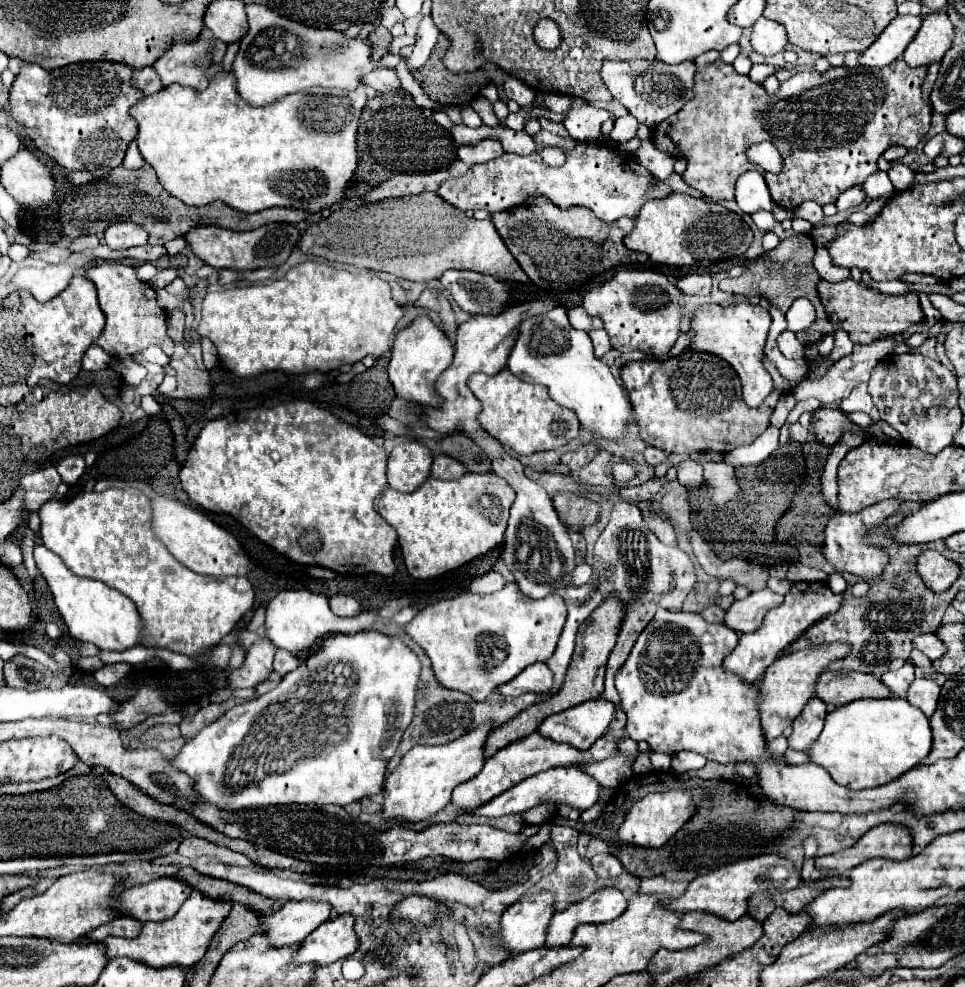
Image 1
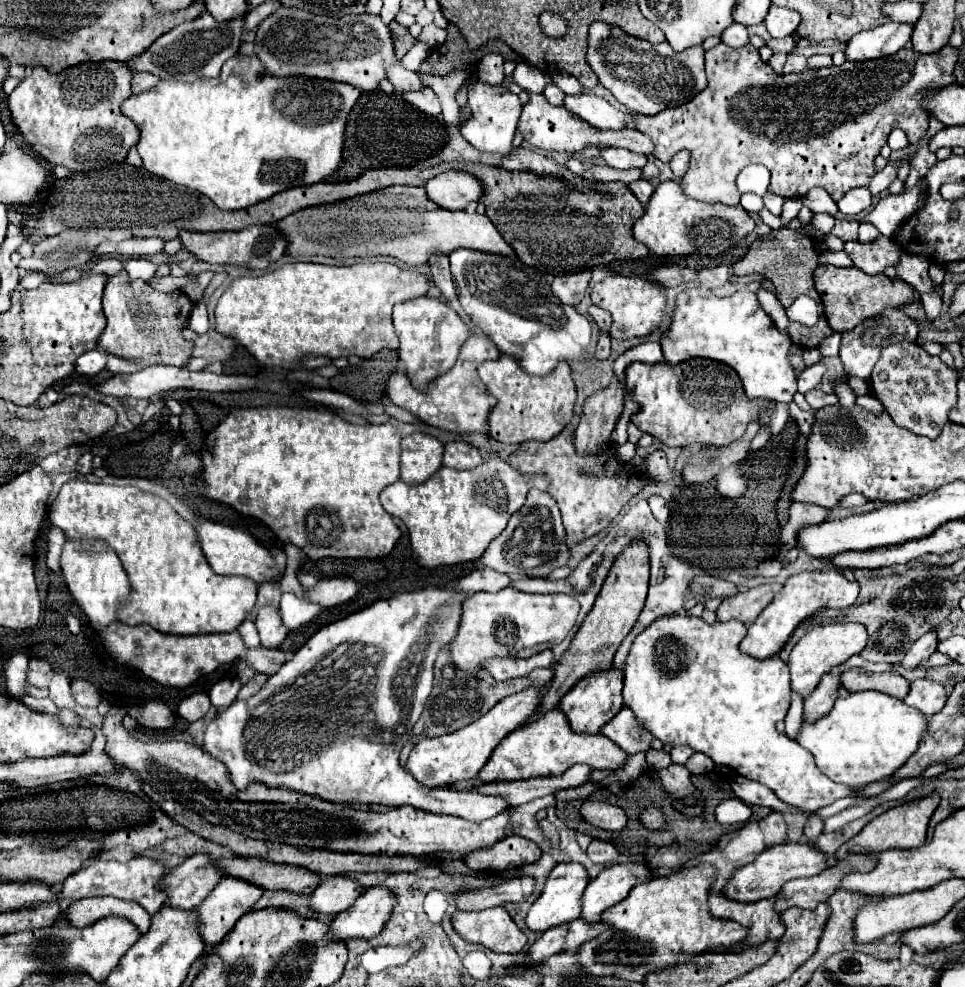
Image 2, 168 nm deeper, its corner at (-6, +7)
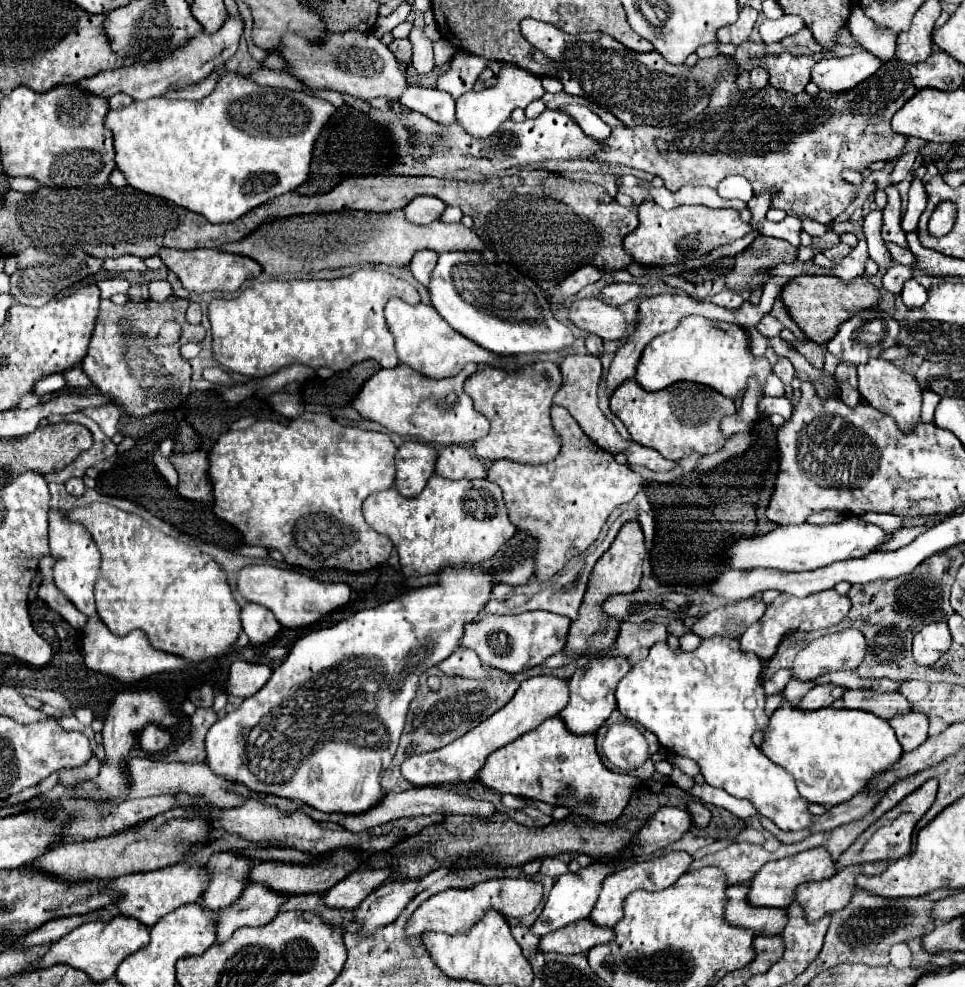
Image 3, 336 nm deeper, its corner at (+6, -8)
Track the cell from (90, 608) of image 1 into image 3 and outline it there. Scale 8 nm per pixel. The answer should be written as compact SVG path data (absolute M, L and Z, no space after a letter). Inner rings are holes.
M49 511L49 549L51 549L51 557L55 559L53 565L53 581L57 585L57 589L87 617L93 617L95 611L95 597L93 597L93 589L95 589L95 581L99 575L99 565L101 565L101 555L99 549L95 547L91 535L87 535L87 531L65 519L65 515L61 511Z

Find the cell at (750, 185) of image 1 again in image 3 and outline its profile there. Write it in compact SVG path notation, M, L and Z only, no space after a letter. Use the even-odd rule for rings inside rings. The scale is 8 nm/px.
M731 175L719 183L717 193L723 199L741 199L747 203L753 197L753 187L751 187L751 183L747 183L747 179L743 179L739 175Z

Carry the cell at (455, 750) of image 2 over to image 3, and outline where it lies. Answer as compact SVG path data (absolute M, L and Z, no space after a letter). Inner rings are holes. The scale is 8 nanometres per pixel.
M531 677L521 683L513 699L487 717L481 725L475 729L467 731L467 735L455 739L455 743L449 743L447 747L441 747L439 751L429 751L423 755L413 755L403 761L401 765L401 775L415 787L431 787L431 785L457 785L457 783L469 783L475 779L479 769L483 767L485 759L499 747L515 741L523 733L539 727L545 719L557 715L569 699L567 691L567 681L557 679L557 677Z

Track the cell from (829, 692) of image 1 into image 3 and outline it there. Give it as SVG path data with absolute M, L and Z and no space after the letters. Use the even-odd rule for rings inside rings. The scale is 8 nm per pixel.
M847 689L843 693L843 705L847 709L863 709L869 713L875 713L881 719L891 719L893 715L911 711L907 699L895 691L895 693L879 693L879 691L859 691L859 689Z

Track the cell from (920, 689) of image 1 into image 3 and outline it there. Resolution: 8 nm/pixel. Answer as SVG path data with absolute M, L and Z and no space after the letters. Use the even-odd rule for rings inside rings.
M919 711L895 715L889 723L895 729L903 751L913 751L927 739L929 721L927 721L927 715L923 715Z

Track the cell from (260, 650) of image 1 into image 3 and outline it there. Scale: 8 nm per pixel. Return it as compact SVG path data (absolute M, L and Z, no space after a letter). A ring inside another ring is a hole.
M249 603L241 609L241 623L251 645L269 643L281 629L281 623L273 617L273 613L255 603Z

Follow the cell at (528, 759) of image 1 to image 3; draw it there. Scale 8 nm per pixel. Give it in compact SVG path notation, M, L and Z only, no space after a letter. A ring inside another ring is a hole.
M559 715L543 721L537 729L521 735L519 739L515 739L511 745L505 745L501 749L497 749L495 753L491 753L487 757L487 763L483 765L483 769L477 775L477 781L497 793L511 793L523 799L537 799L537 801L545 801L549 805L567 805L571 807L575 813L581 813L597 823L605 823L605 821L613 821L621 815L621 811L625 809L631 791L641 783L641 779L627 775L627 773L615 773L609 771L603 763L601 757L597 755L595 749L595 735L573 735L567 731L563 719Z

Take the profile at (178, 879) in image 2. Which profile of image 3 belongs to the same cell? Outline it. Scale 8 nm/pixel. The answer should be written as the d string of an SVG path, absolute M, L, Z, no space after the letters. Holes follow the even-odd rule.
M239 851L213 853L207 861L209 885L203 891L199 905L209 911L219 911L229 907L247 887L247 873L251 861L237 855Z

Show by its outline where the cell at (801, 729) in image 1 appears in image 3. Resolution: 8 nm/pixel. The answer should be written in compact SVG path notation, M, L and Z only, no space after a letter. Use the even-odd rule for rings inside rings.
M833 683L815 685L815 687L799 701L799 709L803 709L803 711L823 709L823 707L831 705L835 699L839 699L843 693L845 693L845 689L839 687L839 685L833 685Z

